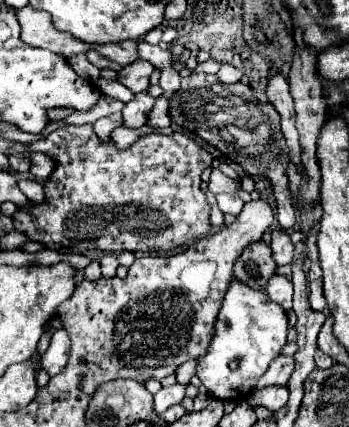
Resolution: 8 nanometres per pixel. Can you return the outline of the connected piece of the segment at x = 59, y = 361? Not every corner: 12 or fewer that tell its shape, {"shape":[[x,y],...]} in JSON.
{"shape":[[64,329],[52,335],[42,355],[42,369],[50,377],[66,367],[70,337]]}

